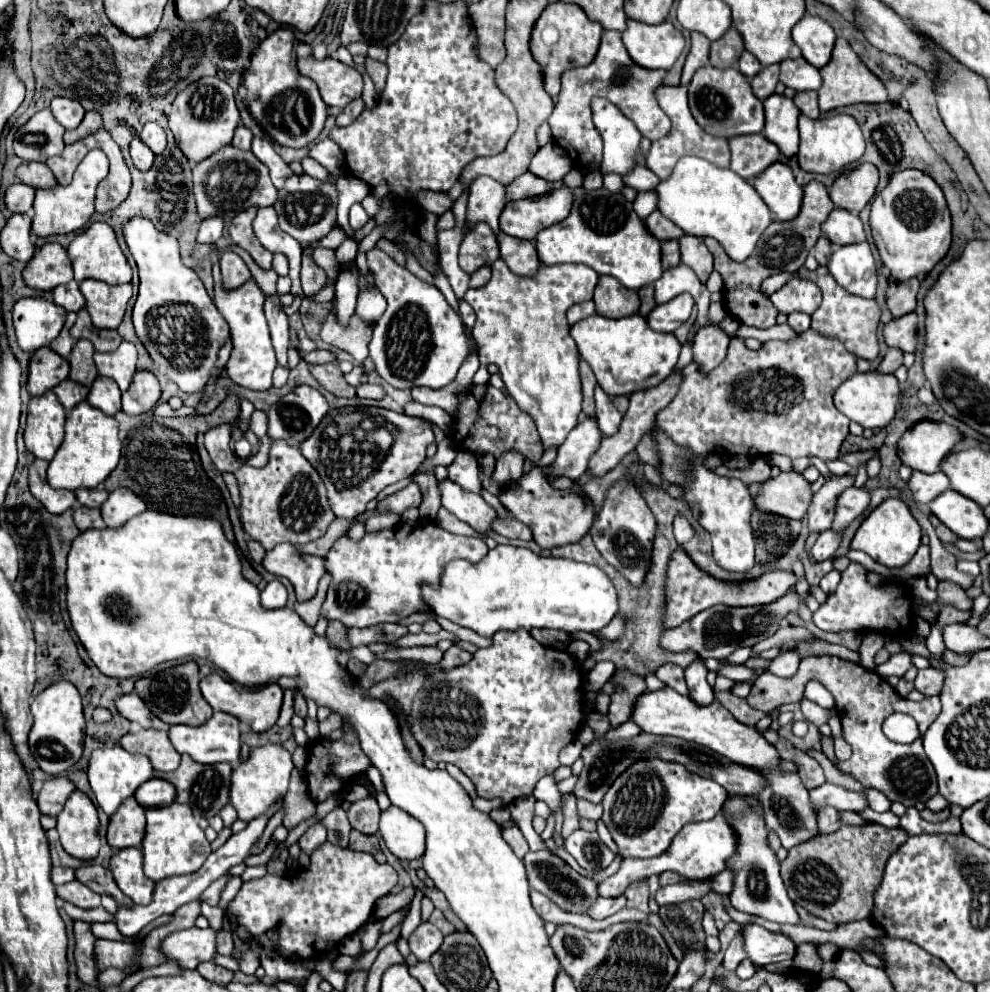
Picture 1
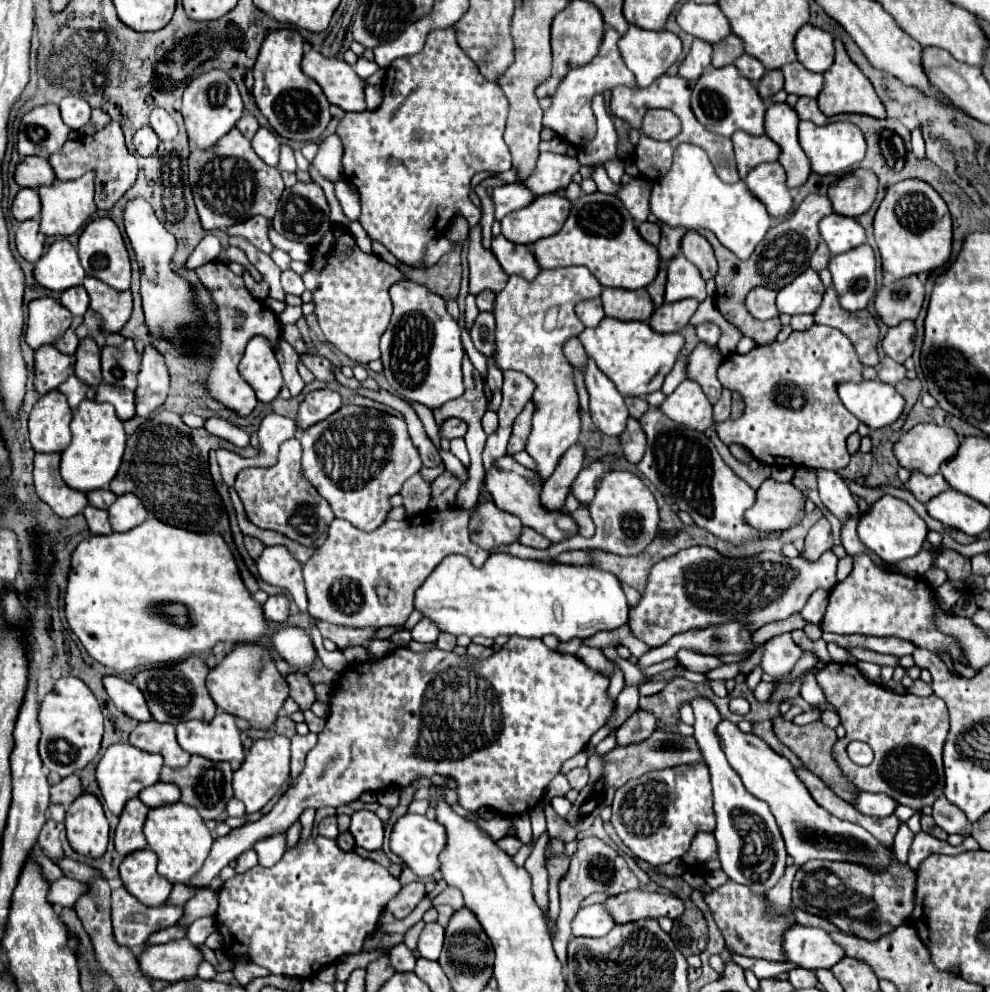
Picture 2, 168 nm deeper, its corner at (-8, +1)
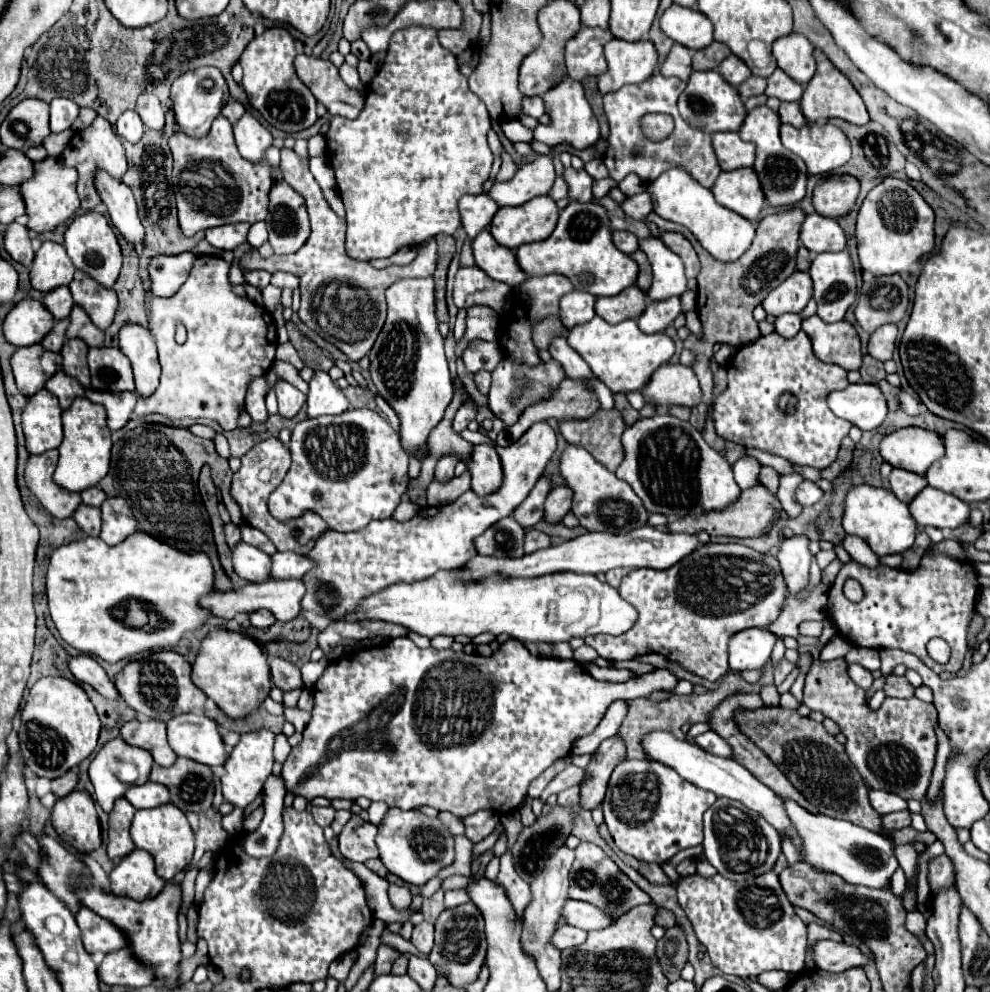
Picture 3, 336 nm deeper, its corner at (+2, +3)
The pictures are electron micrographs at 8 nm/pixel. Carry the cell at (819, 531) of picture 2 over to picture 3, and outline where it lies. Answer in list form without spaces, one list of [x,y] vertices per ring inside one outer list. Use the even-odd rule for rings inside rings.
[[[794,535],[782,543],[776,555],[790,595],[802,593],[808,587],[808,569],[812,561],[808,545],[810,541],[804,535]]]

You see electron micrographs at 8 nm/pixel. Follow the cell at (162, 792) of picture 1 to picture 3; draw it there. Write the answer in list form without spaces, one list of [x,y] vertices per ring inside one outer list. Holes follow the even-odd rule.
[[[146,781],[142,787],[130,787],[130,791],[126,791],[126,799],[136,809],[152,809],[152,807],[160,807],[160,805],[168,803],[170,793],[160,783]]]

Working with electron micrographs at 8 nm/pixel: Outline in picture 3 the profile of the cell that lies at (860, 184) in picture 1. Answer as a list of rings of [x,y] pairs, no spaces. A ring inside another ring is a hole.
[[[830,175],[818,181],[812,193],[812,203],[818,215],[838,219],[852,211],[858,193],[860,193],[860,183],[856,177]]]

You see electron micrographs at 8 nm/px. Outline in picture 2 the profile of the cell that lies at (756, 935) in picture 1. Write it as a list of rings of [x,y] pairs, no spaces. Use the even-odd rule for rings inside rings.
[[[794,923],[782,935],[782,955],[788,963],[804,969],[830,969],[844,957],[844,951],[826,931]]]

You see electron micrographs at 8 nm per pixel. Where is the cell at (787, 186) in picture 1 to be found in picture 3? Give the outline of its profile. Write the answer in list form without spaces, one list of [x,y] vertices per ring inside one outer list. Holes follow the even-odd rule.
[[[734,169],[730,173],[720,173],[710,191],[722,207],[746,217],[748,221],[758,219],[758,213],[764,207],[762,189],[754,169]]]

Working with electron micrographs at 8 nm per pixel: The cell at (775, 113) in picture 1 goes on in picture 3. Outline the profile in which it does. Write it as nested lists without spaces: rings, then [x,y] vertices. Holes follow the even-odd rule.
[[[762,105],[762,107],[756,107],[756,109],[748,111],[742,127],[738,129],[738,135],[740,135],[740,139],[756,145],[754,171],[760,179],[760,185],[762,185],[762,191],[764,191],[764,197],[766,197],[768,205],[770,207],[794,207],[806,195],[808,173],[806,173],[804,161],[798,155],[794,155],[792,151],[786,151],[782,147],[778,131],[780,131],[778,113],[768,111],[768,107]]]

